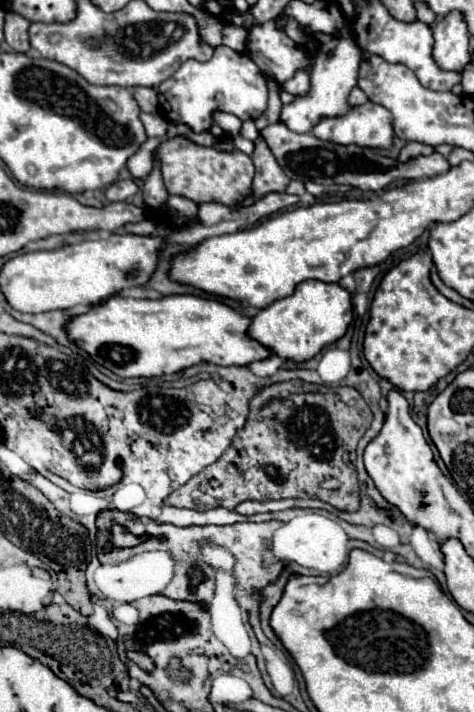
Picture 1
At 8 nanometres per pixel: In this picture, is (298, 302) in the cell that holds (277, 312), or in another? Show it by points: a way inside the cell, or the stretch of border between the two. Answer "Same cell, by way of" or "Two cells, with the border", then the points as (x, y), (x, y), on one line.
Same cell, by way of (281, 305)

